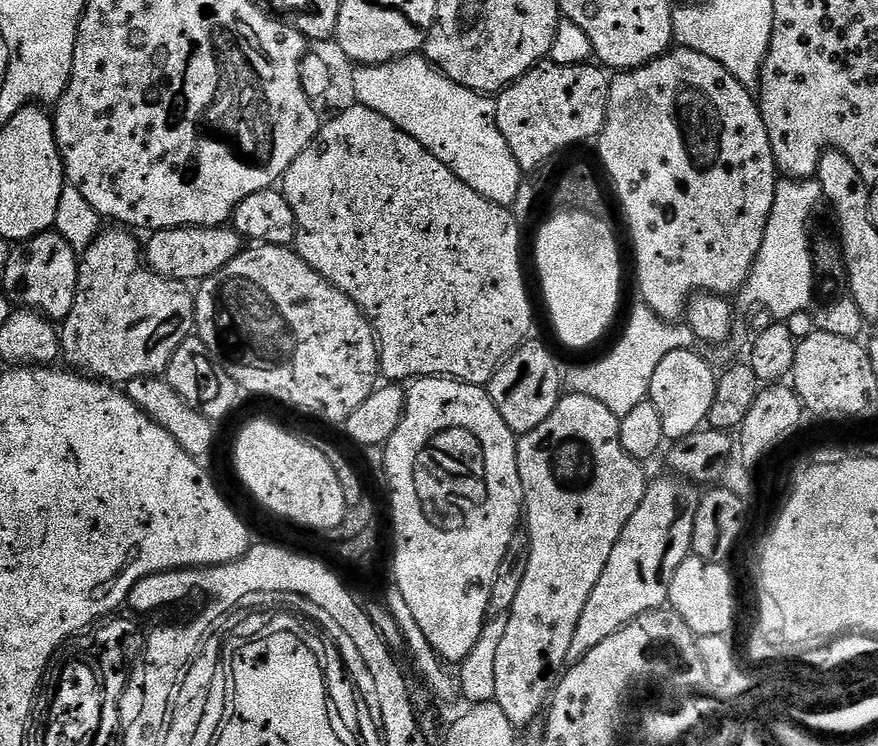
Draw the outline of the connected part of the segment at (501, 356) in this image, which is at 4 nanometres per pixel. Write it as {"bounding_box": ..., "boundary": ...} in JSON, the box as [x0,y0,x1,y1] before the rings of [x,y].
{"bounding_box":[282,103,533,386],"boundary":[[[353,103],[351,107],[346,109],[345,112],[338,113],[333,120],[325,119],[321,123],[320,133],[312,139],[310,146],[306,146],[306,150],[302,150],[302,154],[298,154],[298,158],[294,158],[294,162],[288,167],[284,175],[282,191],[286,202],[290,202],[290,210],[294,210],[294,218],[296,219],[296,243],[294,251],[319,276],[326,278],[326,282],[330,282],[335,288],[342,290],[342,294],[350,297],[360,307],[364,317],[372,323],[372,329],[376,331],[376,342],[380,350],[380,376],[385,381],[411,382],[421,376],[447,376],[449,380],[461,380],[467,384],[487,386],[496,372],[496,367],[533,335],[532,304],[528,301],[528,288],[524,285],[524,268],[520,265],[520,230],[522,230],[522,224],[516,220],[515,215],[509,209],[492,204],[486,198],[482,198],[482,194],[470,190],[470,186],[466,186],[466,182],[462,182],[462,178],[458,178],[446,166],[442,166],[442,162],[438,162],[438,158],[434,158],[434,154],[430,154],[430,150],[426,150],[422,146],[422,142],[414,142],[414,138],[410,138],[410,134],[398,130],[398,126],[394,126],[394,122],[390,122],[390,118],[382,118],[382,114],[370,110],[364,104]]]}

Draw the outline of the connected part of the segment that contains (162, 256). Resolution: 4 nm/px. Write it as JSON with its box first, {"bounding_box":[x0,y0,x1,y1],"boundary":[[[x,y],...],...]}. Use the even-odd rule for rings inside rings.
{"bounding_box":[146,226,242,282],"boundary":[[[199,226],[194,228],[164,228],[161,232],[151,233],[147,238],[149,239],[148,256],[146,252],[147,267],[158,273],[162,278],[181,282],[204,281],[207,276],[213,276],[218,270],[222,270],[222,266],[226,266],[242,251],[242,237],[228,226],[218,228],[202,228]]]}

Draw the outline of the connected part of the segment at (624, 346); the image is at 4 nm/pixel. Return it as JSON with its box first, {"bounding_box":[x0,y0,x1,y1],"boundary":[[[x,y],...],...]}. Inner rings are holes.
{"bounding_box":[566,302,697,416],"boundary":[[[640,302],[628,316],[628,325],[620,336],[620,341],[605,354],[601,360],[588,364],[585,368],[576,368],[567,373],[566,384],[572,392],[594,398],[606,406],[616,416],[630,414],[634,406],[648,399],[650,378],[654,378],[654,370],[658,370],[658,362],[679,348],[692,348],[697,343],[694,330],[684,322],[669,322],[662,319],[648,305]]]}

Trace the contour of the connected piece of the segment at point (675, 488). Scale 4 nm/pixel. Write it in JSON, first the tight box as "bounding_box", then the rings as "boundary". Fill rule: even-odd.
{"bounding_box":[568,479,695,661],"boundary":[[[679,479],[656,480],[649,483],[642,502],[638,502],[638,510],[626,522],[626,530],[622,530],[622,538],[614,542],[614,550],[610,553],[610,559],[606,561],[606,570],[602,570],[602,578],[598,578],[598,586],[590,594],[590,602],[586,602],[582,610],[582,618],[578,618],[578,630],[574,630],[574,638],[570,641],[568,651],[569,661],[581,660],[598,642],[610,638],[622,626],[634,622],[642,614],[646,614],[655,608],[663,608],[669,603],[668,587],[674,572],[682,565],[684,559],[690,556],[692,550],[692,531],[694,530],[695,507],[690,503],[684,504],[684,488]]]}

